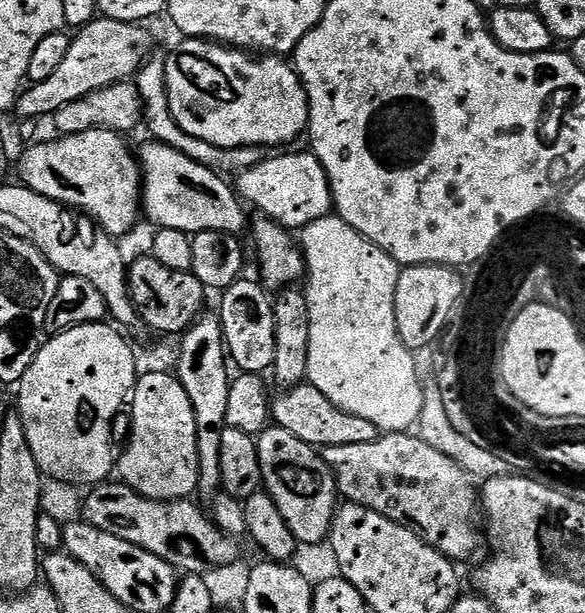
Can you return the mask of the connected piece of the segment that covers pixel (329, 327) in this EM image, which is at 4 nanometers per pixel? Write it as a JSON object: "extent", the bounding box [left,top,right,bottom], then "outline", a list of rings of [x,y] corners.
{"extent":[301,216,423,432],"outline":[[[328,216],[321,220],[313,220],[313,224],[304,226],[301,231],[301,249],[303,257],[307,259],[307,273],[305,275],[305,293],[309,304],[309,364],[307,365],[307,382],[317,388],[337,408],[345,412],[353,412],[353,416],[361,416],[361,420],[369,420],[377,424],[381,432],[407,432],[419,421],[421,404],[423,403],[423,389],[419,383],[420,367],[415,367],[416,355],[401,340],[397,332],[397,316],[393,312],[393,292],[397,288],[400,267],[392,263],[391,259],[376,250],[374,244],[365,240],[357,228],[349,228],[345,220],[338,216]]]}

